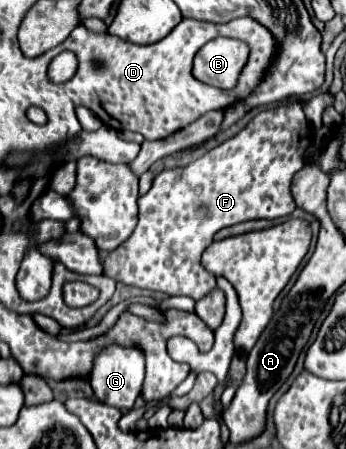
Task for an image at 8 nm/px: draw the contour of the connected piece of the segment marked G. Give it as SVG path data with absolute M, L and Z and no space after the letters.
M109 343L107 347L103 347L103 351L95 355L93 371L89 375L93 393L97 395L97 399L105 405L125 409L125 411L133 409L137 395L141 393L143 379L145 379L145 359L143 359L143 351L139 351L135 343L131 343L131 347L127 349L119 347L117 343Z

